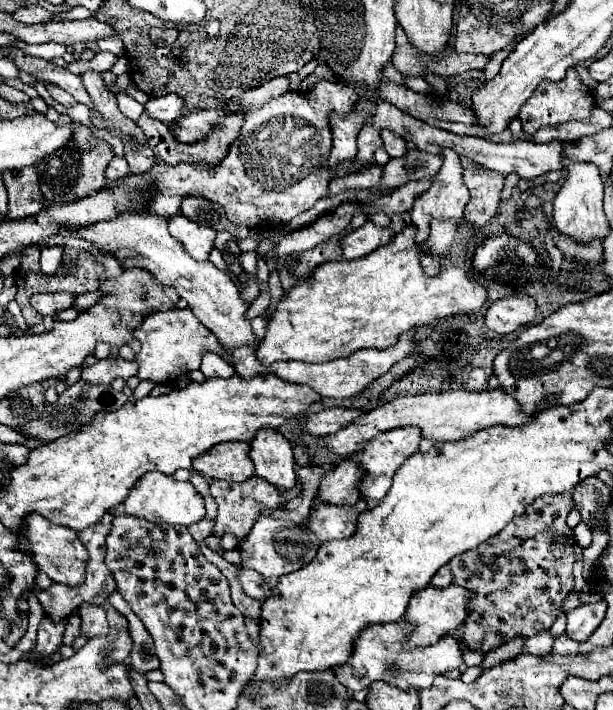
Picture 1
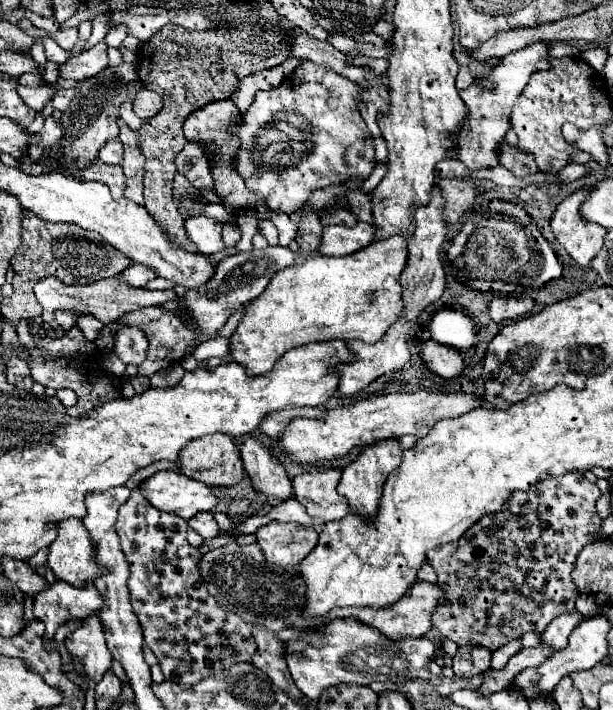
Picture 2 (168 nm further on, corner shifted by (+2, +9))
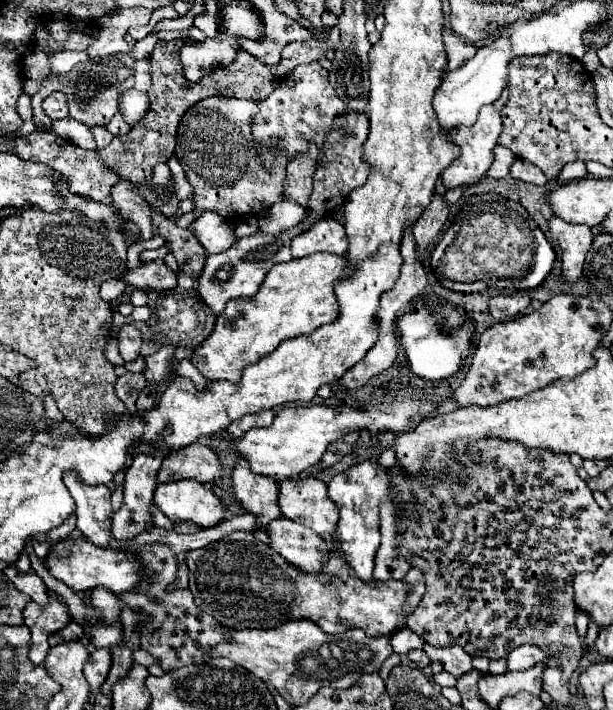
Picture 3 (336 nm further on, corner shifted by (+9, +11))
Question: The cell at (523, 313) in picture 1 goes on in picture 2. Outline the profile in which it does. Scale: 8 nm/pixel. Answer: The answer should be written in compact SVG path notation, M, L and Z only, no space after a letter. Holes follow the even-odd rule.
M497 295L489 303L489 317L495 323L515 321L531 313L535 301L531 297L511 297L511 295Z

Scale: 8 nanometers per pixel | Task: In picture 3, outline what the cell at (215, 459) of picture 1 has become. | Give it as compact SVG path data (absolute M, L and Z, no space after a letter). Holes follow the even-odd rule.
M192 443L174 453L168 453L158 471L158 483L180 481L180 479L214 483L220 477L222 477L222 467L216 453L200 443Z

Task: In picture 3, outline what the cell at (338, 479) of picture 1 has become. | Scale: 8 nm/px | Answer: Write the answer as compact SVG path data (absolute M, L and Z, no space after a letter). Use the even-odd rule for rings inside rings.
M316 477L278 483L278 507L284 517L314 529L322 537L328 537L338 523L338 509L328 501L326 483Z

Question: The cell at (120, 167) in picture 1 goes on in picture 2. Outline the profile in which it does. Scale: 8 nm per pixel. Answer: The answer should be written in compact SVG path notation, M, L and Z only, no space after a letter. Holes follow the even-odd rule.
M111 139L101 151L99 151L99 159L103 163L109 165L119 165L123 161L123 143L119 139Z

